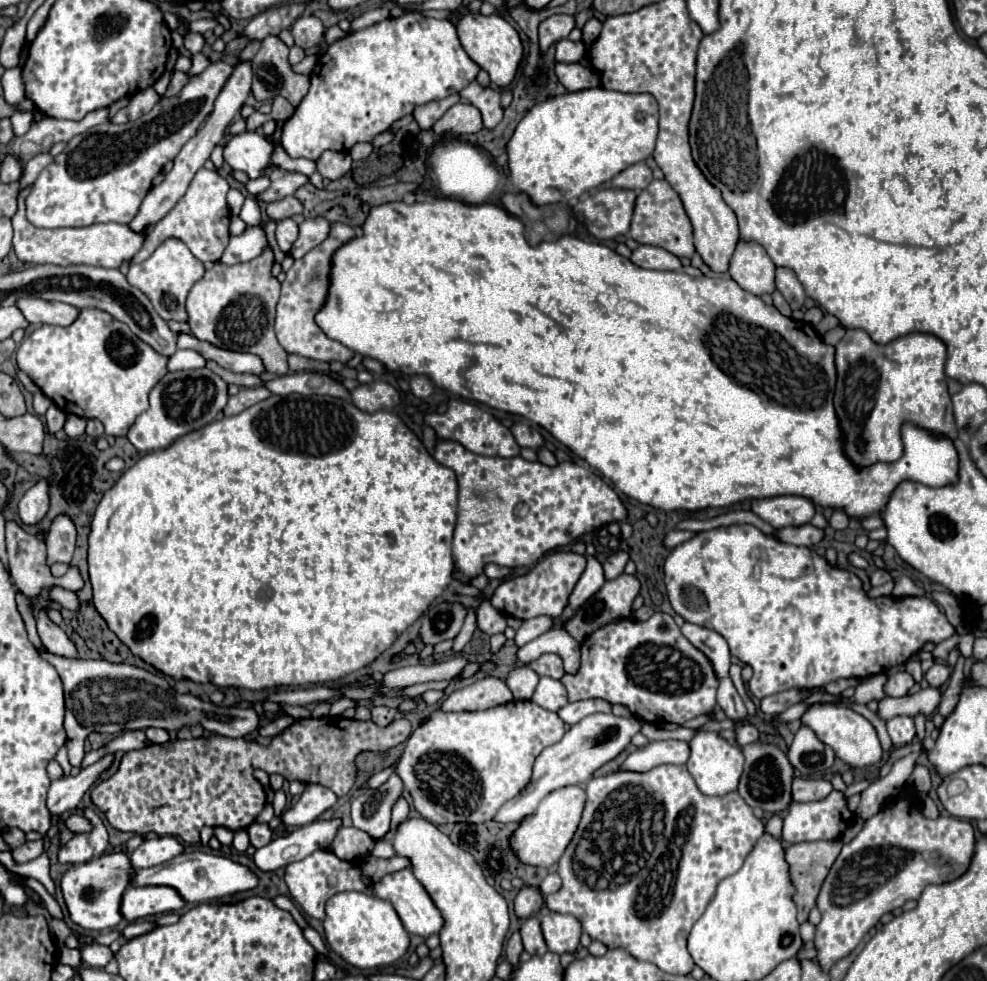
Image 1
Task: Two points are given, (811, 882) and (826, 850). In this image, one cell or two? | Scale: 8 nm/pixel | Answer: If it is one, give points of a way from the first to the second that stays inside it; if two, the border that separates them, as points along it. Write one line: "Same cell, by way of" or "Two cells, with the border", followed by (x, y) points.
Same cell, by way of (814, 866)

